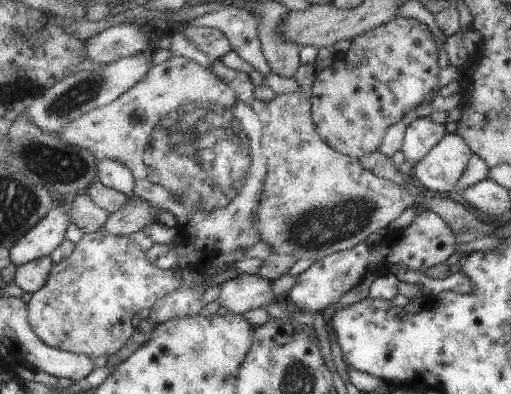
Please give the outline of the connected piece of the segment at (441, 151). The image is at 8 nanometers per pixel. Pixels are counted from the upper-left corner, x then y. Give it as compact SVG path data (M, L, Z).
M446 133L436 145L414 165L414 177L425 189L436 193L453 192L462 175L470 148L458 134Z

